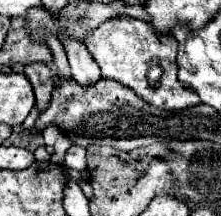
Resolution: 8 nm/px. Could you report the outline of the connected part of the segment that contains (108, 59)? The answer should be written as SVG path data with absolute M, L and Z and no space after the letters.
M119 16L101 23L87 35L87 49L101 67L103 79L119 81L135 91L143 101L167 111L187 109L199 105L199 97L185 89L177 79L177 41L173 35L157 37L147 22L129 16Z

